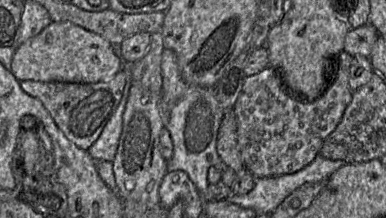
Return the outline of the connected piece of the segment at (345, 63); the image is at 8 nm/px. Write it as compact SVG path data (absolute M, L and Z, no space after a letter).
M342 51L336 57L331 59L329 63L326 64L325 74L326 74L327 84L331 80L329 84L330 87L323 97L311 103L298 101L297 99L302 99L302 96L299 96L297 93L294 93L296 91L292 89L289 88L284 89L282 86L283 82L280 77L280 71L272 67L271 65L267 66L265 69L263 69L261 72L255 75L248 76L248 77L246 76L246 78L244 79L242 90L238 96L238 99L233 109L237 118L237 140L239 144L241 159L245 169L248 170L255 178L265 178L265 177L295 173L301 170L302 168L304 168L305 166L309 165L319 155L323 142L336 129L336 127L338 126L338 124L340 123L343 117L346 108L348 107L348 105L352 100L353 91L349 86L349 72L350 72L352 59L353 56L351 54Z

